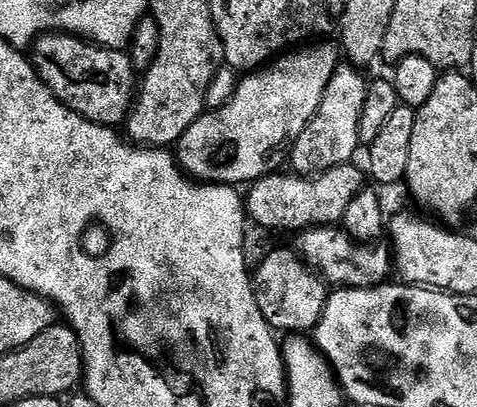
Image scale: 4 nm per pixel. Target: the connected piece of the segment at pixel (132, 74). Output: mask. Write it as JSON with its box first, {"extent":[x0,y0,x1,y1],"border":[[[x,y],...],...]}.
{"extent":[31,32,139,128],"border":[[[50,32],[33,41],[31,59],[41,81],[63,106],[75,110],[75,114],[108,128],[117,128],[128,121],[129,109],[139,87],[139,73],[133,67],[128,51],[103,48],[63,32]]]}

